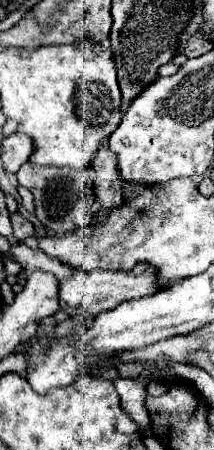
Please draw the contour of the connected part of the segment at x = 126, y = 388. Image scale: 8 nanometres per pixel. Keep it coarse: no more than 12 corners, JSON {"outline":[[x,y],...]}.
{"outline":[[114,379],[124,413],[142,433],[150,429],[140,379]]}

